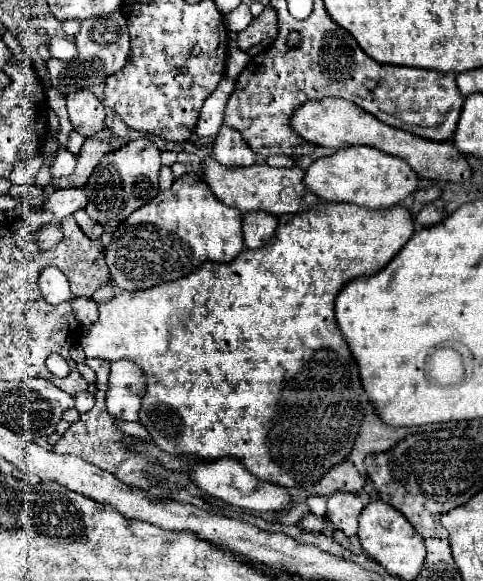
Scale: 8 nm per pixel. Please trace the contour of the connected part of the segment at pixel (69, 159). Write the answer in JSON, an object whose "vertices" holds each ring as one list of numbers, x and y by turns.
{"vertices":[[60,151,58,157,54,159,54,165,50,169,52,173,52,179,62,179,62,177,68,177,72,175,72,171,76,167,76,157,68,151]]}

